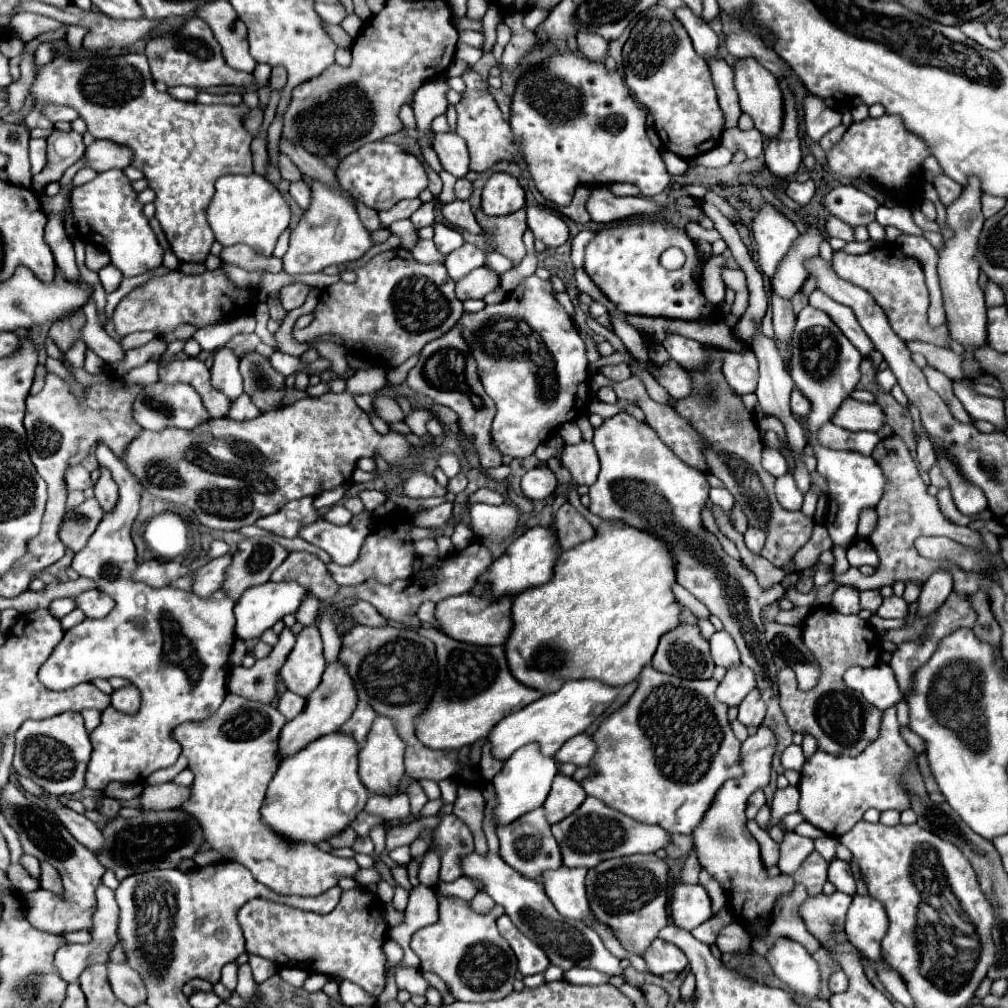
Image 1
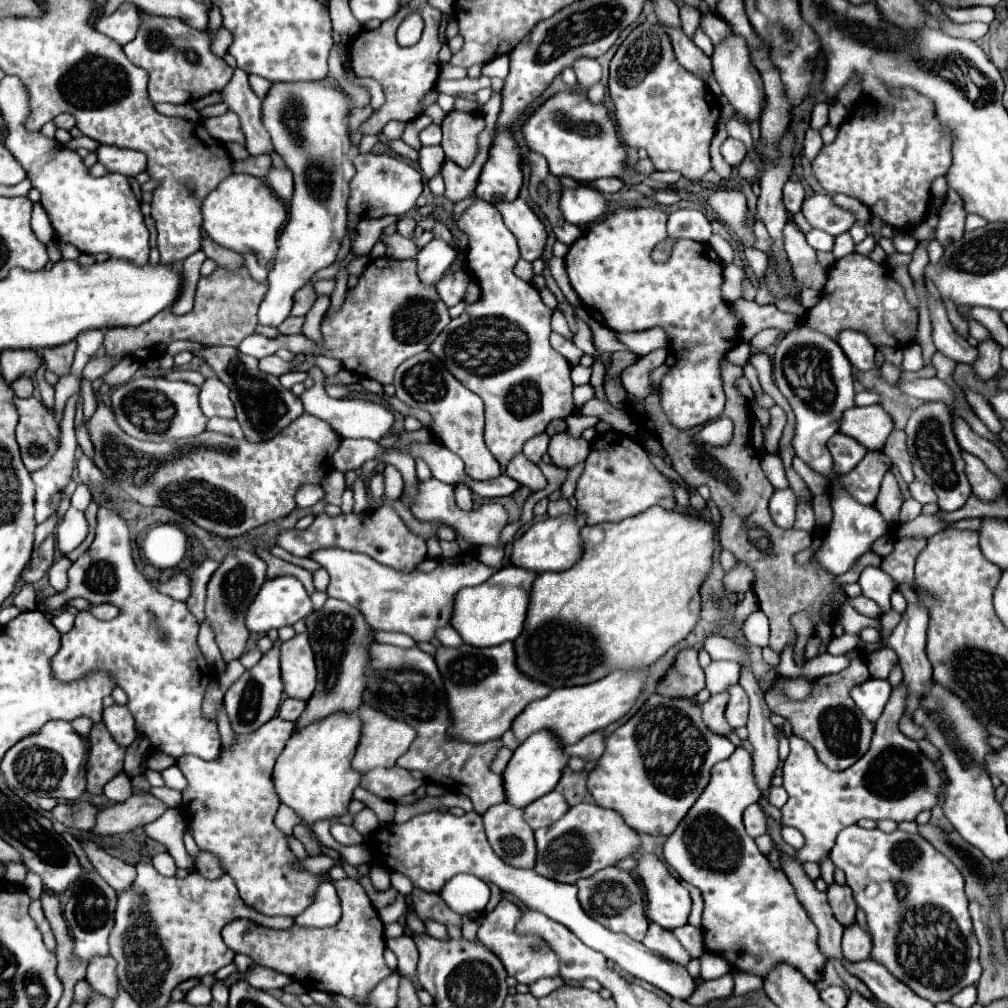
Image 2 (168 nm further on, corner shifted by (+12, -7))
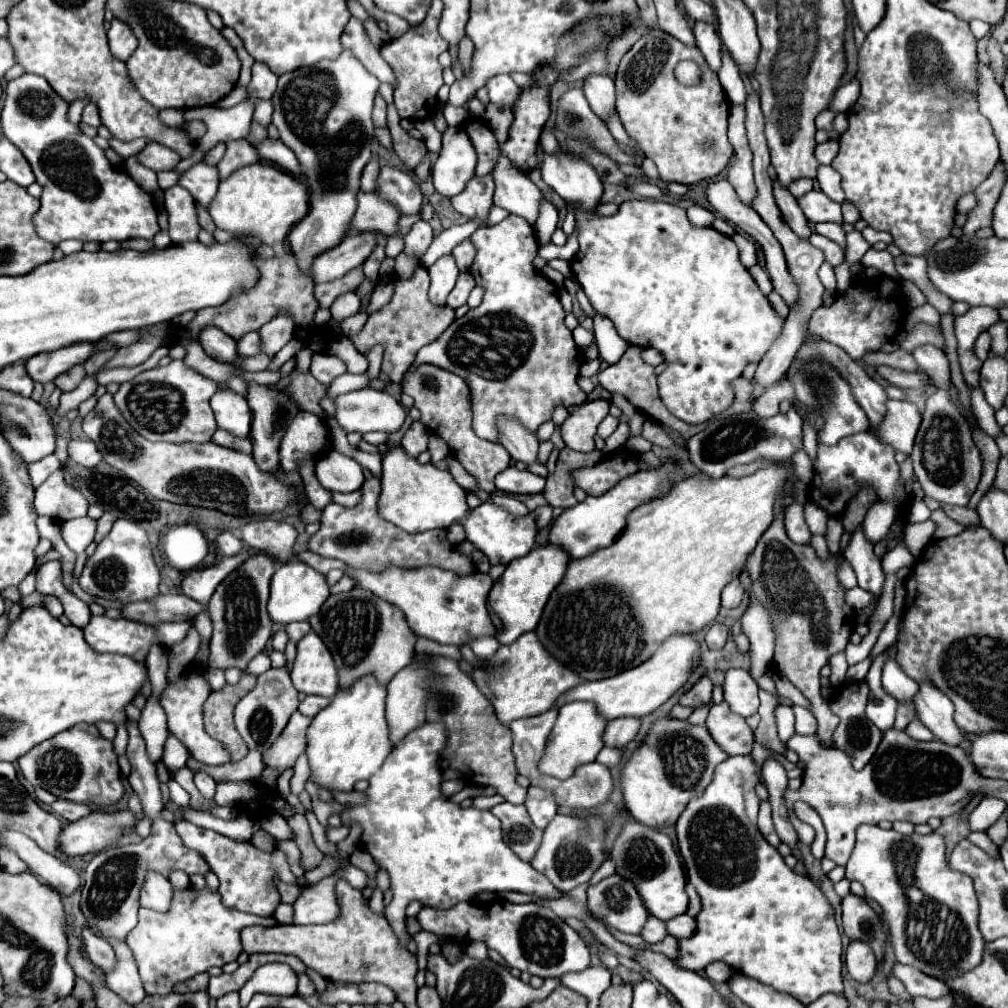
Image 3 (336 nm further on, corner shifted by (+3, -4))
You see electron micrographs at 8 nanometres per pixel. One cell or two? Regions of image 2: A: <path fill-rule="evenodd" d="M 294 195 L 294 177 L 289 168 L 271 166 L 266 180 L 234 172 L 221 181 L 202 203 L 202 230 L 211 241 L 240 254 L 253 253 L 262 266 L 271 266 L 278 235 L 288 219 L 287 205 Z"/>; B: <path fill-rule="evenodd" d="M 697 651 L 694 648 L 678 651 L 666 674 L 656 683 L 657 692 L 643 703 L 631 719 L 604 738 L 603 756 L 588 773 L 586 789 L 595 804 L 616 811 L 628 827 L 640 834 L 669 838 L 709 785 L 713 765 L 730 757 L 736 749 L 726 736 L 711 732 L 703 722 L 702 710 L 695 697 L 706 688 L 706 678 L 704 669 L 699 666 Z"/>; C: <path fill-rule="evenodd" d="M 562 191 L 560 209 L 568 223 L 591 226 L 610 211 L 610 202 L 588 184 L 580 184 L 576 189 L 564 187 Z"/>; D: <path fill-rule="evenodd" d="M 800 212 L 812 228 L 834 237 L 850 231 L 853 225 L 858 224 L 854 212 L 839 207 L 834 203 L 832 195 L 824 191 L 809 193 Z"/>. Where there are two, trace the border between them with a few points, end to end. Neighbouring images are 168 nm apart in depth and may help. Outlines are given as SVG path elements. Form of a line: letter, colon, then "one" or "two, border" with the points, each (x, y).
A: two, border (266, 180), (266, 184), (286, 205)
B: two, border (657, 692), (668, 697), (694, 697)
C: one
D: one

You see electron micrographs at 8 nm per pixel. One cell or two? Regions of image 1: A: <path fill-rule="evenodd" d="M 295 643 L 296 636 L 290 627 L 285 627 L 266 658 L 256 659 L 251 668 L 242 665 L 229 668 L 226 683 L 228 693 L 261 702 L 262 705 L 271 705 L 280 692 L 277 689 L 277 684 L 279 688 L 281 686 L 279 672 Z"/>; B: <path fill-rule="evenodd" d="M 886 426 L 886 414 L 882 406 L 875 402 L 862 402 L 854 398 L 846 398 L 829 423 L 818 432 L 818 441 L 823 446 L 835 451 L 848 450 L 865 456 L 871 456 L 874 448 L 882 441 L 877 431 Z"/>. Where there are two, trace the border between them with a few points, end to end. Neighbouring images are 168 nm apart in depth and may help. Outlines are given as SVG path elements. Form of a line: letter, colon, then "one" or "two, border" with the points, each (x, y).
A: one
B: two, border (829, 421), (851, 430), (876, 432)

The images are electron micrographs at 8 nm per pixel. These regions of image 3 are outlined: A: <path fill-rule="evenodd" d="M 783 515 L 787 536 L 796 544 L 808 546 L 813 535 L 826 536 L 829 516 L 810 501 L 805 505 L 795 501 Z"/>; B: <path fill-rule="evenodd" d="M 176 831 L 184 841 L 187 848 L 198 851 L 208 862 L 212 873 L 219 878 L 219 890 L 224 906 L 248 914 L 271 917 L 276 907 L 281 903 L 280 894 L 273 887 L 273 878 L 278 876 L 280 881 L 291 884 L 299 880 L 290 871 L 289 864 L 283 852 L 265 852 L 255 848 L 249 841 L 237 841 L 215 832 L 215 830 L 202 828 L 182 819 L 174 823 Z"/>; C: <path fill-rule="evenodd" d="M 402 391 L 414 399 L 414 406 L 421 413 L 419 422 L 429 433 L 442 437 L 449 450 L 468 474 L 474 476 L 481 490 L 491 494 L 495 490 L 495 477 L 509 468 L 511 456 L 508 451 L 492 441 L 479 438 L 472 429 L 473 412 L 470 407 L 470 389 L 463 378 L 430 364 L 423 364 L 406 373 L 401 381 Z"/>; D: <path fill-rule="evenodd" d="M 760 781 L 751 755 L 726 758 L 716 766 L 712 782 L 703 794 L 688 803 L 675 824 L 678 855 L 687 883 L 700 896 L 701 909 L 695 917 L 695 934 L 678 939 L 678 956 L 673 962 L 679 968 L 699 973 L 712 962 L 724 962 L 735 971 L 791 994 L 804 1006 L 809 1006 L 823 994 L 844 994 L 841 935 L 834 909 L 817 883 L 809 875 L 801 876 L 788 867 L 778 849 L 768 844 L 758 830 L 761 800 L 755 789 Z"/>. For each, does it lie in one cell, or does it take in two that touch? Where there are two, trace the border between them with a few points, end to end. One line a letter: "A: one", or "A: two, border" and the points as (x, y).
A: two, border (804, 505), (805, 523), (812, 535)
B: one
C: one
D: one

